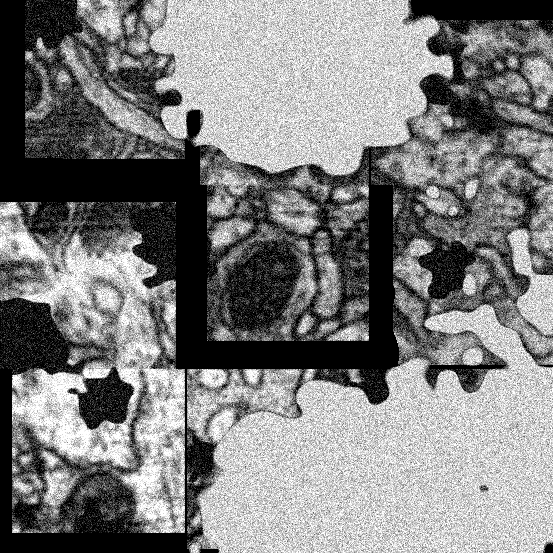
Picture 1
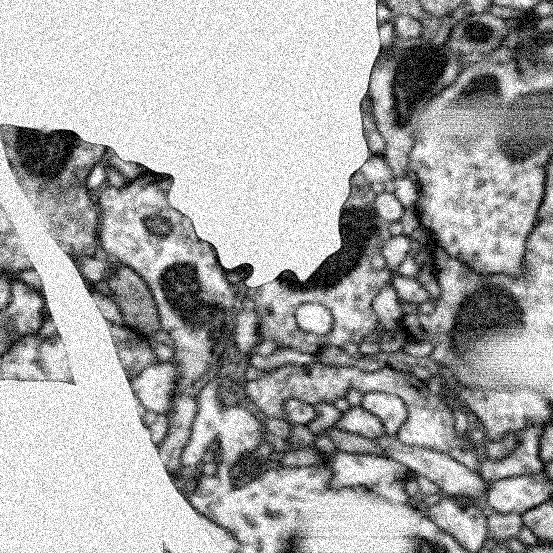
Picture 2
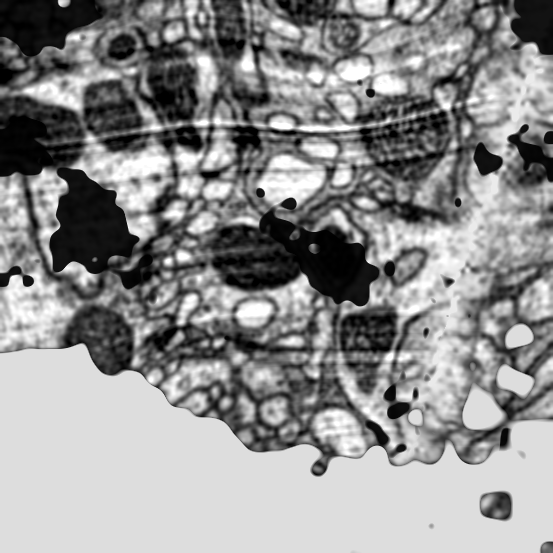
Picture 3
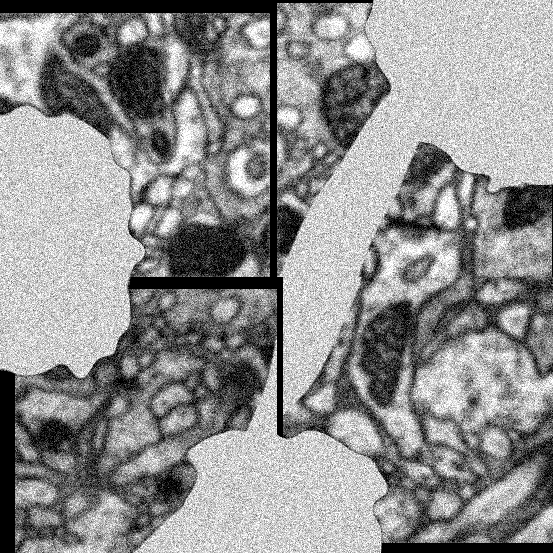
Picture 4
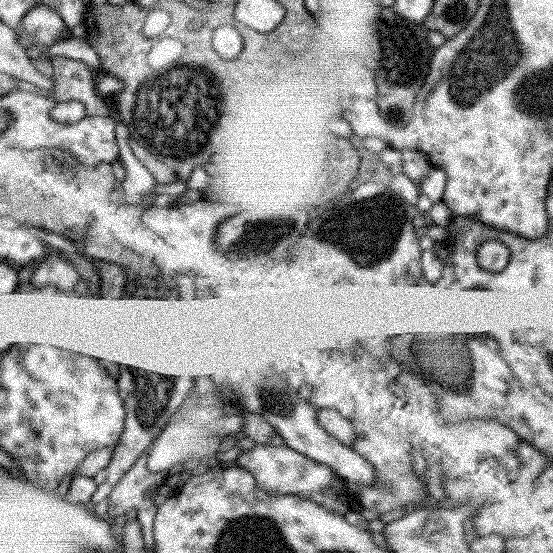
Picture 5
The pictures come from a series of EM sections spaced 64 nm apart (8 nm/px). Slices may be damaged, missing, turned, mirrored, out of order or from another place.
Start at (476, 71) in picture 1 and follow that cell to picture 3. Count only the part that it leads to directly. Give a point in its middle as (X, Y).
(276, 411)

